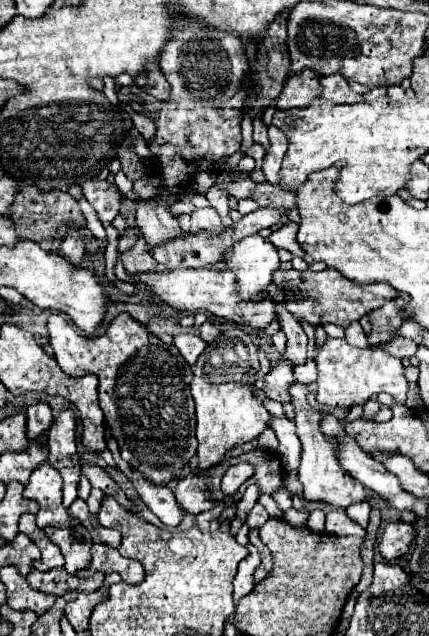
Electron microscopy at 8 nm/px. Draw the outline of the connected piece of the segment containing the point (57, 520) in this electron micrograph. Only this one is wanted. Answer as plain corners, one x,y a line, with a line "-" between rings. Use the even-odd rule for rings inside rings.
48,462
32,472
30,482
24,488
24,498
38,502
40,512
36,516
36,524
40,528
64,528
72,522
62,506
62,478

